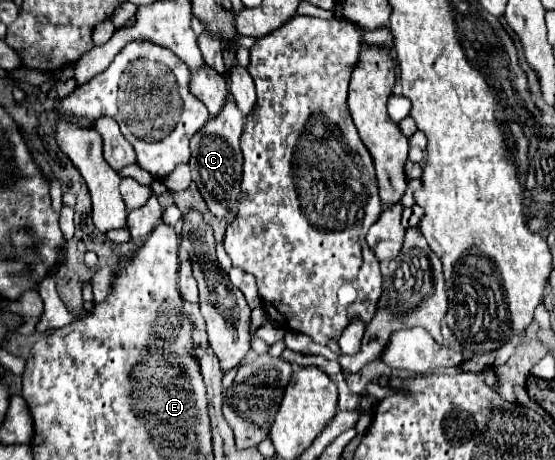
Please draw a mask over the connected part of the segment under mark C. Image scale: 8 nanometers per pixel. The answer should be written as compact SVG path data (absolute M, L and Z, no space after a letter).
M227 101L223 111L205 123L201 131L197 131L191 139L191 175L193 183L197 185L201 197L205 199L209 211L217 219L225 219L231 211L235 211L237 203L241 203L241 171L243 171L243 157L239 149L239 139L243 135L245 117L239 113L233 101Z

